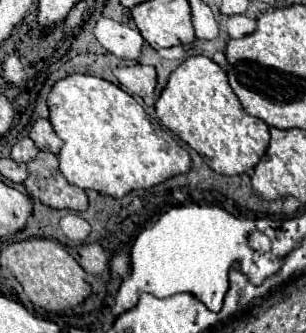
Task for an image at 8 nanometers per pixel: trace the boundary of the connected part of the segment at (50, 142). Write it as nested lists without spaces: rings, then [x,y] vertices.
[[[47,118],[43,120],[37,120],[29,132],[31,140],[39,146],[39,150],[49,150],[53,154],[59,154],[61,146],[63,146],[63,140],[55,134],[51,122]]]

